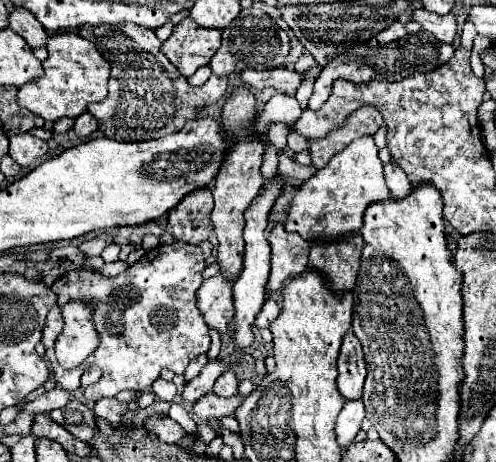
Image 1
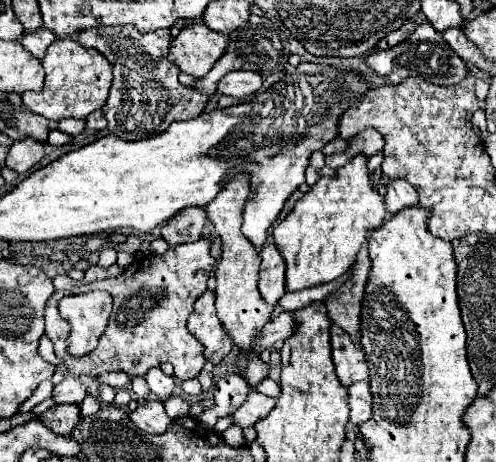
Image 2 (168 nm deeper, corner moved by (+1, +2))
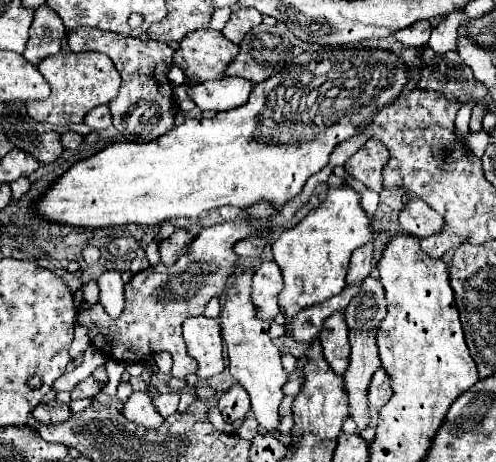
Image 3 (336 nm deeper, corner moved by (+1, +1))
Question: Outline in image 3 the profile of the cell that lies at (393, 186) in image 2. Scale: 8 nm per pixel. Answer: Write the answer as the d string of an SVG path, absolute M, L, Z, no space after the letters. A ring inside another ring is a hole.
M413 197L405 209L399 213L399 223L401 227L411 233L417 239L425 239L431 237L435 233L443 231L443 217L439 213L435 213L423 199Z

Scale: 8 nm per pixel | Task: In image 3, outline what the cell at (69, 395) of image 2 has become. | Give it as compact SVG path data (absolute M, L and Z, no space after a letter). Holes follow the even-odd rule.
M87 377L83 379L81 383L75 385L75 389L71 391L71 399L85 399L85 397L95 397L99 391L103 389L103 383L93 379L93 377Z

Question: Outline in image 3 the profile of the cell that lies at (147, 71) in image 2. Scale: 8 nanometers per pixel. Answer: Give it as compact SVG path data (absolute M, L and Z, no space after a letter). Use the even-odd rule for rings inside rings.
M77 27L67 31L67 45L71 51L99 51L105 53L115 69L121 75L121 89L117 99L109 103L113 115L113 127L121 133L125 141L131 143L149 143L161 135L165 135L173 127L175 119L175 99L173 87L167 79L167 71L173 65L171 55L173 49L167 43L145 41L139 37L125 37L119 33L95 29L95 27Z

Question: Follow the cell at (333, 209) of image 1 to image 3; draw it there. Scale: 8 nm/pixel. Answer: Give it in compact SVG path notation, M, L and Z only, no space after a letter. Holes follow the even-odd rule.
M341 187L329 189L327 201L323 201L321 207L313 209L299 225L279 235L279 239L273 243L273 255L285 279L285 289L279 293L279 307L283 307L287 323L291 323L301 309L323 303L325 299L331 299L343 291L347 285L345 275L351 253L359 245L365 245L367 237L371 237L367 221L371 221L371 217L363 213L359 193L351 187Z

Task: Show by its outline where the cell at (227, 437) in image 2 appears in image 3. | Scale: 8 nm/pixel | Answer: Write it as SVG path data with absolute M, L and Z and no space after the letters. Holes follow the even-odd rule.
M249 415L249 417L243 421L243 425L241 425L241 429L237 431L237 435L243 437L243 439L247 439L247 441L251 441L251 439L257 435L257 421L255 421L255 417Z

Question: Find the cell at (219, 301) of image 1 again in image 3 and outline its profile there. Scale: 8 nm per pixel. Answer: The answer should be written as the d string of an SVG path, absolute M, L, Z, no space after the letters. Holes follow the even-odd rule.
M191 317L183 323L183 337L187 343L187 353L197 361L197 377L209 379L225 369L223 361L223 341L219 319Z

